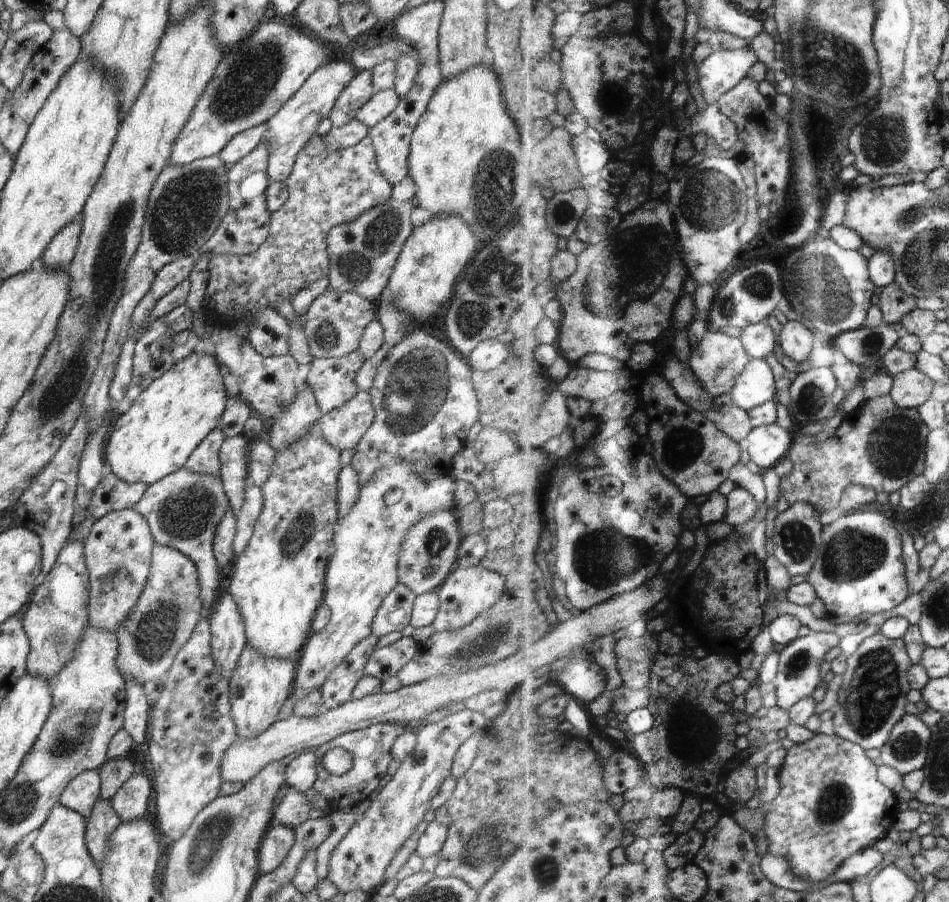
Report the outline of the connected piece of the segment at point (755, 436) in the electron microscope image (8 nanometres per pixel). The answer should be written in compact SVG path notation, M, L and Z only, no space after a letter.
M778 423L754 428L748 440L750 440L750 444L746 444L748 452L752 460L763 469L763 472L787 458L786 454L790 454L788 452L790 442L795 444L794 436L790 440L790 431Z

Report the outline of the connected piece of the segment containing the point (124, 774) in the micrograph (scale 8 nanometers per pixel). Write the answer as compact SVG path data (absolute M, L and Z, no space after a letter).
M126 756L107 760L98 771L102 801L111 801L122 784L135 774L134 765Z

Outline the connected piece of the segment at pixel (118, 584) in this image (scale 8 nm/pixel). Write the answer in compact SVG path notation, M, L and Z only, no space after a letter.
M133 508L112 511L95 520L84 540L84 558L89 572L89 624L114 633L136 606L148 580L155 540L146 519Z

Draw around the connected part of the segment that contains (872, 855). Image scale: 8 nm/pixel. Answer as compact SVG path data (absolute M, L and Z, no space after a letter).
M870 846L870 848L858 851L852 860L848 859L846 863L840 867L838 874L836 874L830 882L836 882L840 880L841 882L854 882L862 876L870 874L872 870L876 870L878 866L882 866L884 862L884 852L876 847Z

